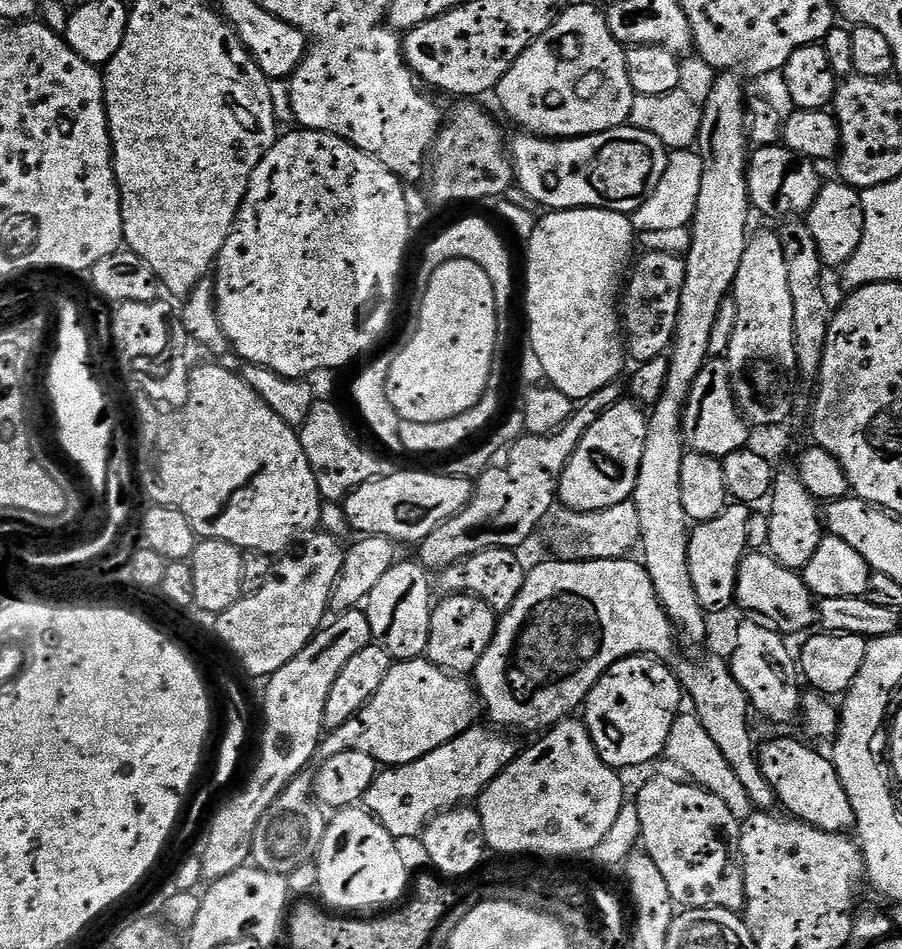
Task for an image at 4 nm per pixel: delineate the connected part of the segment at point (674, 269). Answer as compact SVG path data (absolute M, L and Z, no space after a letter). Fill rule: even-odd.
M648 252L638 260L631 265L622 292L622 332L626 337L627 355L642 365L657 360L672 347L686 282L686 260L683 255L675 256L672 252Z

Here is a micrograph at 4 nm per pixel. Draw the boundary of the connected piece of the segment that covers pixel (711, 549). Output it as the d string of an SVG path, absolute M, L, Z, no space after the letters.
M732 502L714 518L699 521L688 533L690 582L694 584L694 594L698 594L698 602L705 613L724 612L733 607L738 570L746 555L749 515L749 505Z

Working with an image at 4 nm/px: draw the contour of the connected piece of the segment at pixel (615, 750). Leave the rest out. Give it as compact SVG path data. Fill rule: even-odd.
M627 656L610 666L603 678L588 691L588 699L582 705L582 719L588 725L588 732L598 754L609 766L617 770L636 768L639 764L650 763L655 756L664 756L670 730L682 712L680 696L682 700L680 679L665 661L658 660L655 656Z

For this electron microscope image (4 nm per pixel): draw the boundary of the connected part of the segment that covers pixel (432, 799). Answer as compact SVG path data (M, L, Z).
M495 727L468 728L458 738L446 742L446 746L438 746L438 750L430 750L422 758L414 762L406 762L385 767L377 771L370 790L366 790L362 801L363 807L392 836L419 837L435 816L447 812L450 808L459 808L475 801L484 788L498 778L498 774L510 762L520 755L521 745L511 740L511 735L497 730Z

